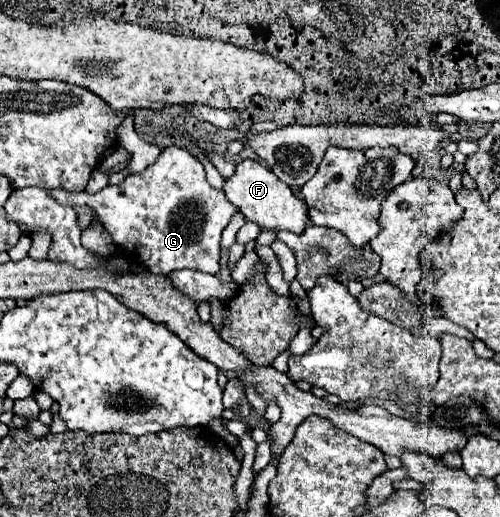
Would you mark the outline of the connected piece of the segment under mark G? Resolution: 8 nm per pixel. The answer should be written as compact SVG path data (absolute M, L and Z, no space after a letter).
M176 145L166 147L146 171L132 173L122 183L108 185L98 193L70 193L66 189L50 189L48 193L68 207L92 207L114 243L146 263L146 269L154 275L168 275L176 269L198 269L216 275L220 235L238 213L238 209L226 199L224 191L214 189L206 181L202 163Z

